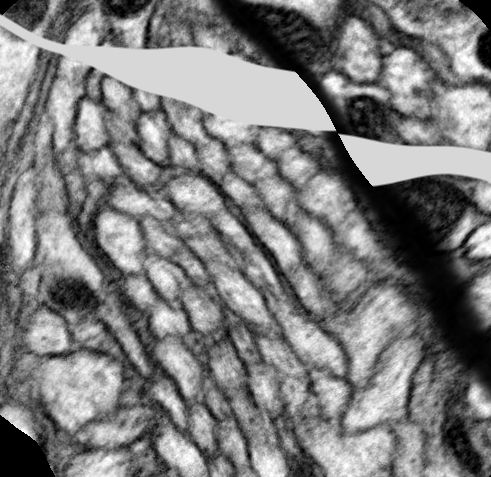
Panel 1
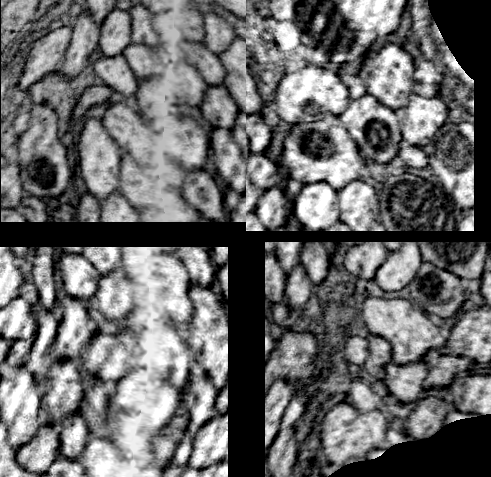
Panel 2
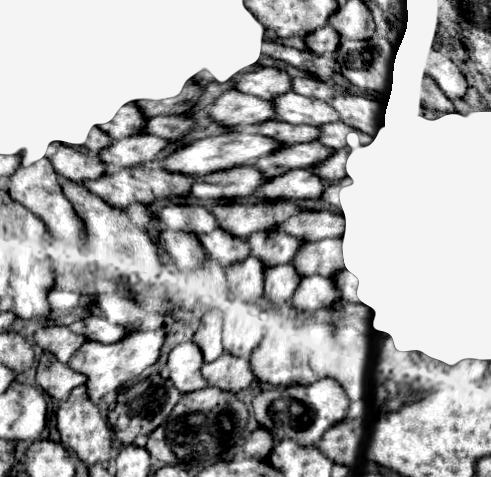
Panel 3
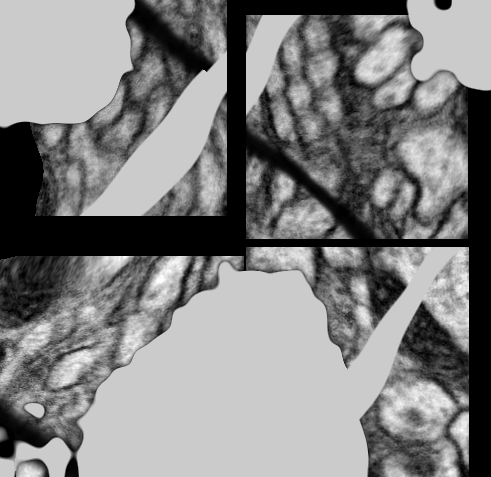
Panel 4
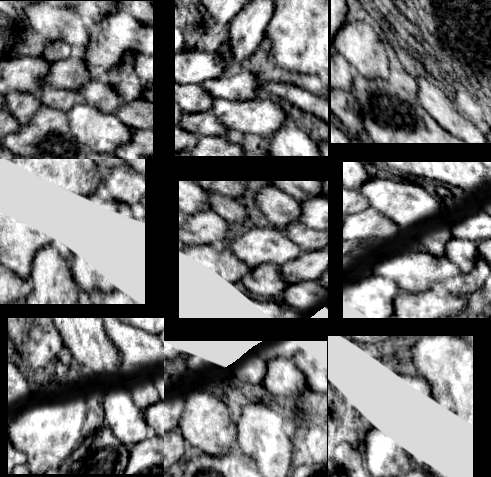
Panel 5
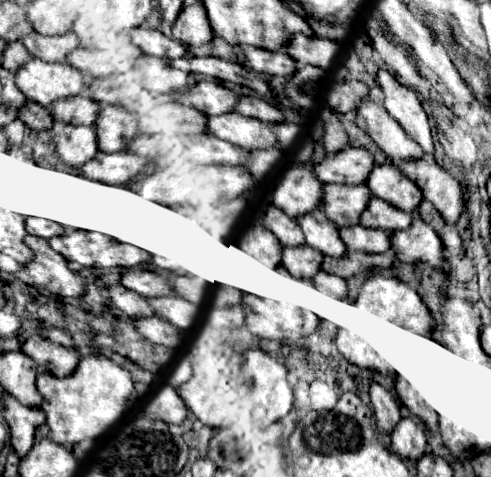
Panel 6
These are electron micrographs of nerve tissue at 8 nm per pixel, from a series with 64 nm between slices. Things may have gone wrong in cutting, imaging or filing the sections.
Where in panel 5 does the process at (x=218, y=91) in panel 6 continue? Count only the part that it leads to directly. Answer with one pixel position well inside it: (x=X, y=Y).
(x=294, y=149)

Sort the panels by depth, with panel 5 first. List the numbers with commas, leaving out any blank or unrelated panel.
5, 1, 3, 4, 2, 6

